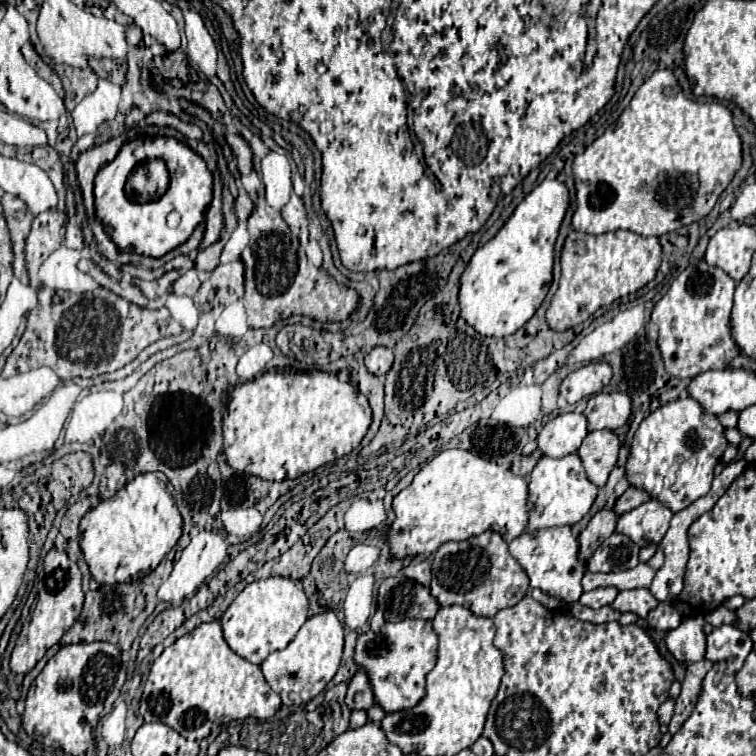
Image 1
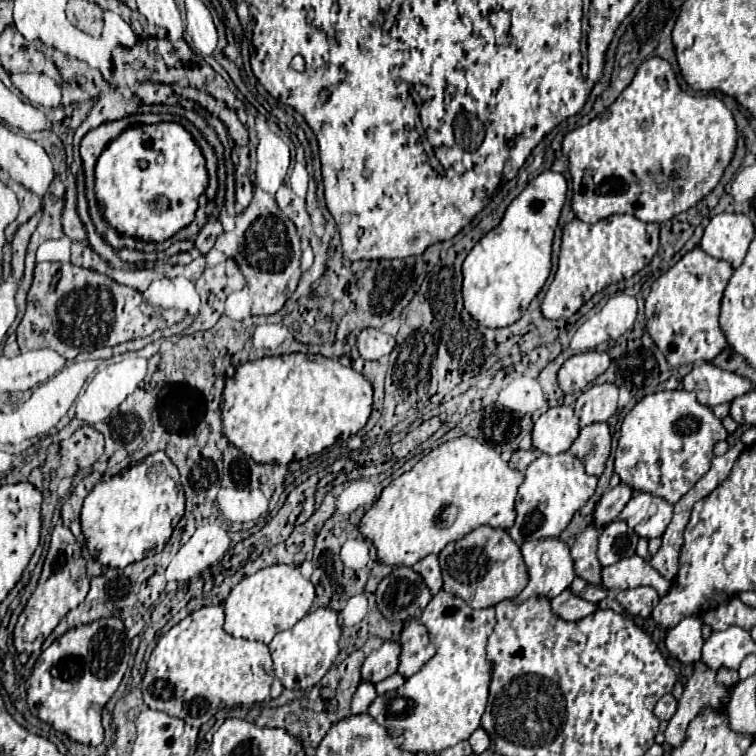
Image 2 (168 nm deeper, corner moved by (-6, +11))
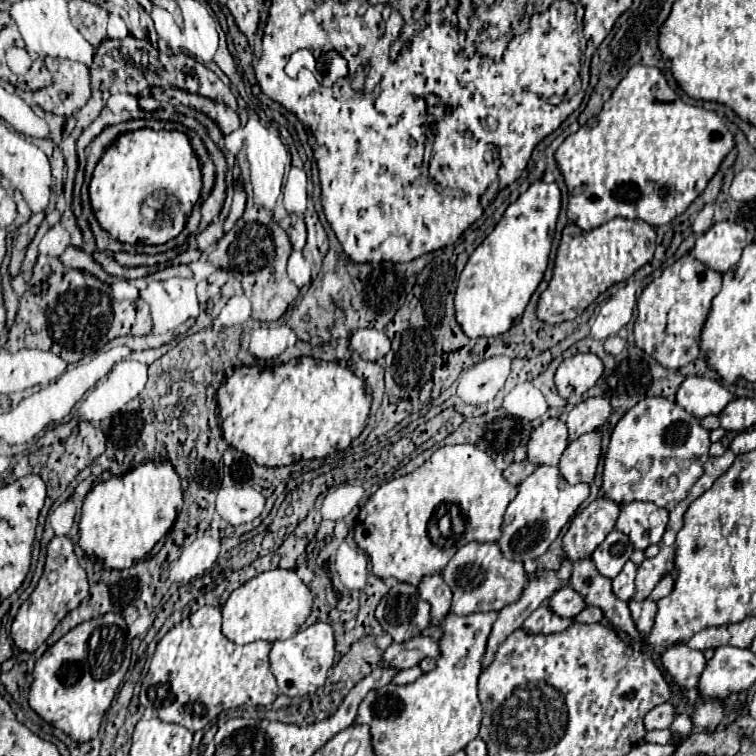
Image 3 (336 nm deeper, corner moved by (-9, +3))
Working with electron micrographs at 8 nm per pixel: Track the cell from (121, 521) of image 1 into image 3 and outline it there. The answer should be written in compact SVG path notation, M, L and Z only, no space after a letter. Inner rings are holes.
M151 461L151 463L139 465L125 475L111 477L109 481L99 481L85 495L83 509L81 509L81 521L79 521L79 535L81 535L79 545L89 557L91 553L97 555L103 561L105 569L127 569L135 561L143 559L155 547L155 543L165 537L165 533L175 523L175 517L181 505L183 505L181 483L179 483L179 475L173 469L171 461L157 461L157 463Z

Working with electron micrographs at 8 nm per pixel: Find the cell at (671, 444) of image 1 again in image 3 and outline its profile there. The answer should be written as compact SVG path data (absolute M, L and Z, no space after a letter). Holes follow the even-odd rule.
M647 397L631 407L611 431L609 447L603 459L605 497L625 505L631 501L651 501L671 511L691 485L703 475L703 461L709 457L709 431L699 425L675 401L663 397Z

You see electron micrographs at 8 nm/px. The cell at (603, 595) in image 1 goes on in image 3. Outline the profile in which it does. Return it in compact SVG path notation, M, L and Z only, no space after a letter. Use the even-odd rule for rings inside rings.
M565 585L565 587L561 587L553 597L549 597L549 609L555 613L555 615L559 615L559 617L567 617L567 619L571 619L571 617L575 617L581 609L585 609L587 605L585 605L585 601L583 601L583 597L579 597L579 593L575 593L569 585Z

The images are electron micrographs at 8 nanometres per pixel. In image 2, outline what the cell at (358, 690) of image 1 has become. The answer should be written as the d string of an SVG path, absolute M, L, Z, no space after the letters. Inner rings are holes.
M386 641L380 649L372 651L362 665L362 681L370 681L376 685L392 673L396 673L398 653L400 645L396 645L396 641Z

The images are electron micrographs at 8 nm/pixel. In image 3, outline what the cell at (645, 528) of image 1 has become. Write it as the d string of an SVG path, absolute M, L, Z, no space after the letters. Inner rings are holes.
M633 501L621 507L615 529L625 533L635 549L645 551L651 543L661 541L667 525L667 515L669 513L657 505Z

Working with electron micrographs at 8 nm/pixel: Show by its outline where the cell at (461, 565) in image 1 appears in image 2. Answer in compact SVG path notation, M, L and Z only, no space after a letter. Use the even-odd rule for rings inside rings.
M482 525L466 537L448 543L440 553L444 591L464 599L472 609L494 607L504 599L514 599L528 585L528 567L520 547L512 541L506 529Z

